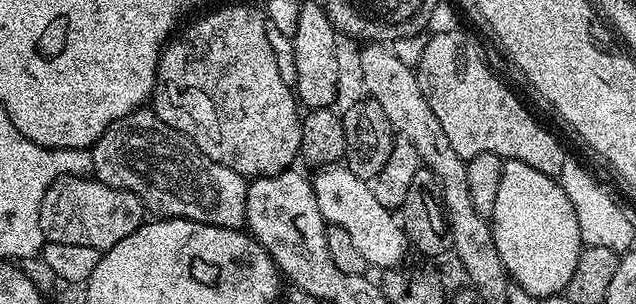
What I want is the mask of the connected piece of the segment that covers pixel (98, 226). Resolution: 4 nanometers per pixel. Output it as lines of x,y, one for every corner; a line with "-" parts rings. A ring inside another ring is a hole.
59,175
41,197
39,224
44,240
61,245
89,245
99,252
109,250
117,241
125,241
145,222
143,203
133,193
113,189
94,177

